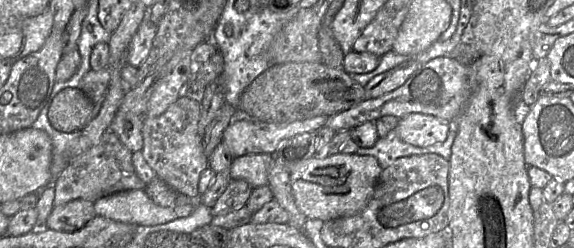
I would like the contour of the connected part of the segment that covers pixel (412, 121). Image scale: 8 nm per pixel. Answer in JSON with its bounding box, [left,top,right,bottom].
[395,113,453,147]

